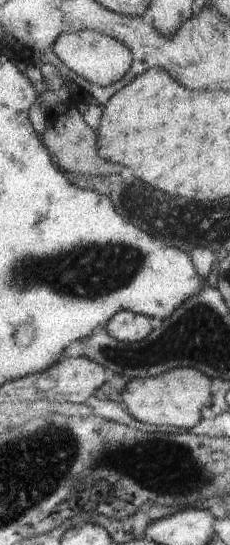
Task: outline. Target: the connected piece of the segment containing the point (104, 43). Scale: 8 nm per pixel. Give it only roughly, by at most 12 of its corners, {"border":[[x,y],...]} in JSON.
{"border":[[61,35],[57,56],[72,75],[106,87],[130,67],[115,38]]}

